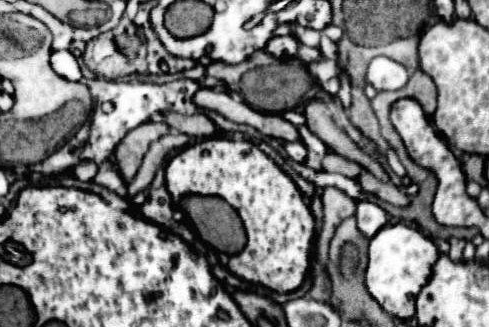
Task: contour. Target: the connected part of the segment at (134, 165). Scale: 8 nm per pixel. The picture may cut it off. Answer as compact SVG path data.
M142 123L136 129L128 131L126 137L118 143L114 149L114 163L120 173L120 177L128 183L136 175L136 169L140 167L140 161L144 153L148 151L148 145L156 139L160 139L164 133L168 133L168 125L158 123Z

